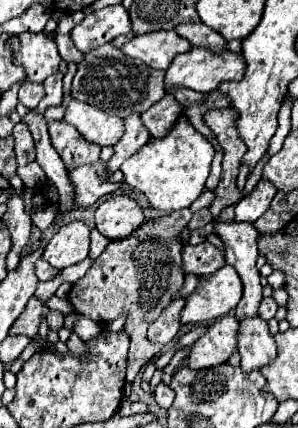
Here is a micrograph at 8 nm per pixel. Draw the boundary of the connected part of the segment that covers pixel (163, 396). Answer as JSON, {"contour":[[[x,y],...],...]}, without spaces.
{"contour":[[[158,385],[156,387],[156,391],[154,391],[154,399],[156,399],[156,403],[162,407],[162,409],[168,409],[170,405],[172,405],[172,401],[174,401],[174,391],[168,387],[168,385]]]}

